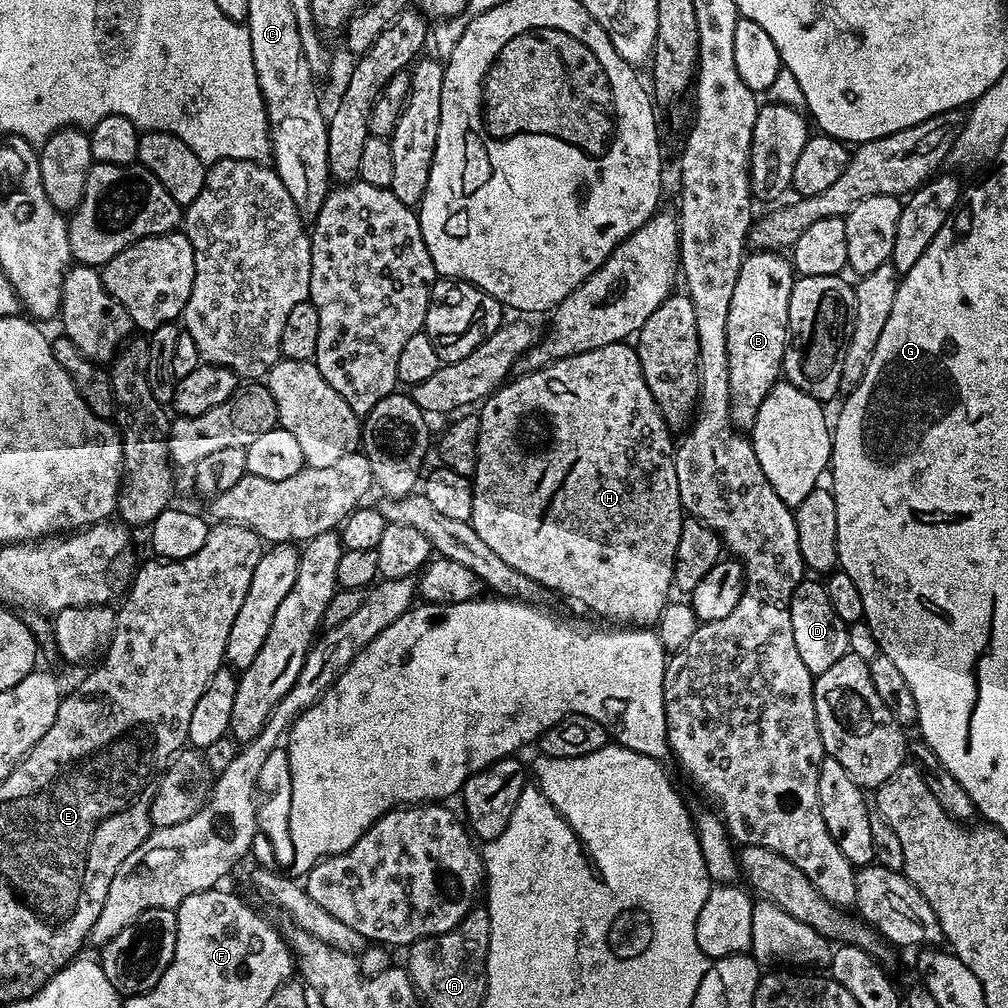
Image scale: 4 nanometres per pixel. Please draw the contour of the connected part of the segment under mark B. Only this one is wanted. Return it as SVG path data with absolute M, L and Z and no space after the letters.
M752 250L745 255L742 266L738 270L738 282L734 282L734 294L730 298L730 315L726 317L726 362L730 366L730 414L732 415L732 423L741 430L751 430L755 425L755 419L758 418L759 407L765 401L767 394L776 382L781 379L782 369L784 367L784 355L790 343L790 333L788 323L790 322L790 294L792 287L797 282L794 275L791 259L787 255L781 254L776 250Z

